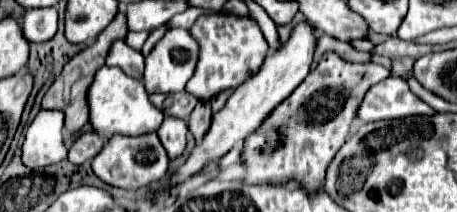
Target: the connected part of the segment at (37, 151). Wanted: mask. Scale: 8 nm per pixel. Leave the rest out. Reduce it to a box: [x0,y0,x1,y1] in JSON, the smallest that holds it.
[22,111,66,171]

